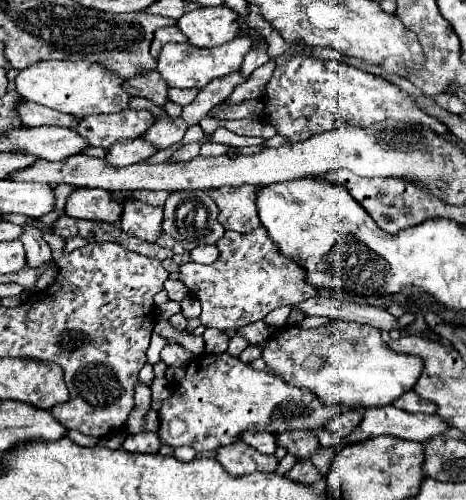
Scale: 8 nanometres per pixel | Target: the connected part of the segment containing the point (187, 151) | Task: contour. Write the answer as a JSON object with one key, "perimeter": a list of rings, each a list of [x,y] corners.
{"perimeter":[[[197,142],[181,146],[181,148],[169,158],[169,162],[181,162],[181,160],[191,160],[191,158],[199,156],[199,146],[201,146],[201,144],[197,144]]]}

